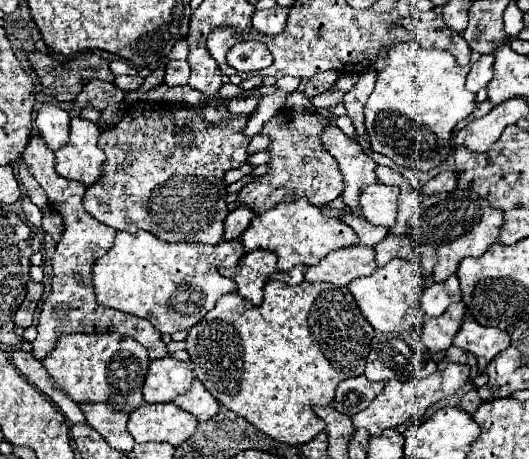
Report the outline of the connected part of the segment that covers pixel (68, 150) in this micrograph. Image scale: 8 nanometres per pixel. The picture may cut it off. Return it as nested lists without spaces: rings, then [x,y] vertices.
[[[82,116],[70,120],[70,140],[54,152],[60,176],[78,180],[84,186],[90,186],[100,178],[100,168],[106,156],[98,148],[98,134],[100,130],[94,122]]]

